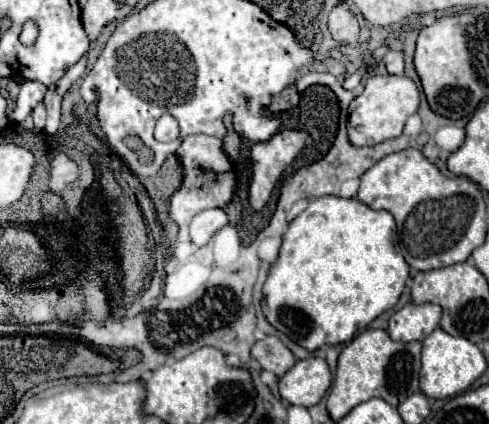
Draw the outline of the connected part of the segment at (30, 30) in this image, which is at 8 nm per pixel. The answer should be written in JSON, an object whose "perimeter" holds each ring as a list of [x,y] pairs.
{"perimeter":[[[27,21],[24,24],[22,33],[20,34],[20,41],[22,44],[30,46],[36,40],[37,35],[38,35],[37,26],[34,24],[33,21]]]}

